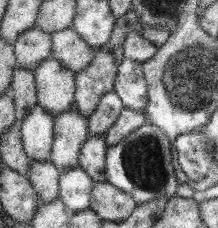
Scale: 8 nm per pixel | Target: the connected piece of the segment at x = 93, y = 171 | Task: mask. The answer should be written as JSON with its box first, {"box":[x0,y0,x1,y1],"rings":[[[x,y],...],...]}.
{"box":[77,135,107,182],"rings":[[[103,135],[90,136],[80,147],[77,166],[83,169],[93,182],[107,182],[106,168],[107,147]]]}

